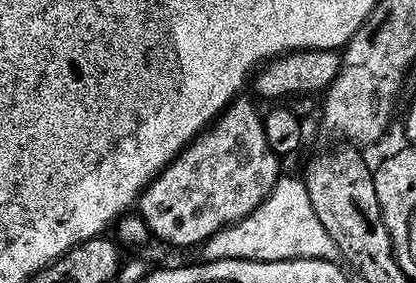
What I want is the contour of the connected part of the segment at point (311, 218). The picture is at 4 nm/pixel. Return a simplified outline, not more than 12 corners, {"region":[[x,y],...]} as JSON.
{"region":[[309,170],[280,178],[241,223],[197,247],[205,265],[292,262],[330,237]]}

